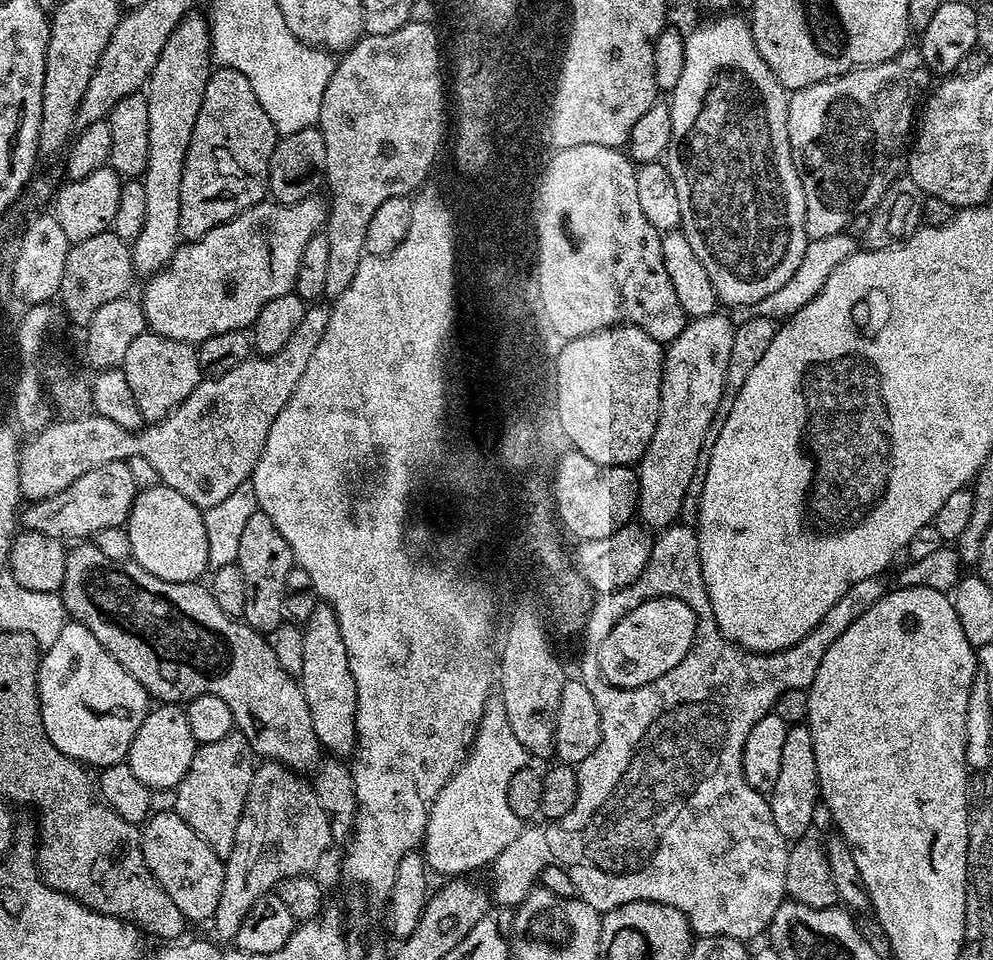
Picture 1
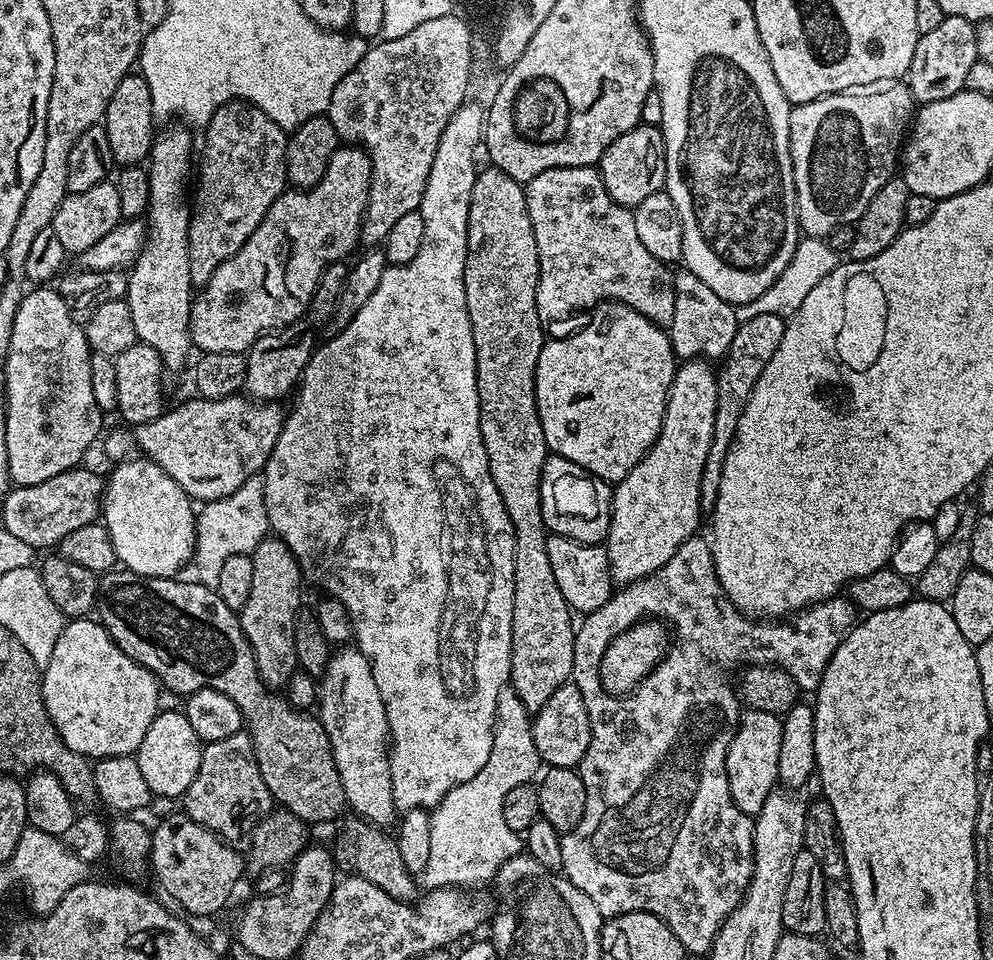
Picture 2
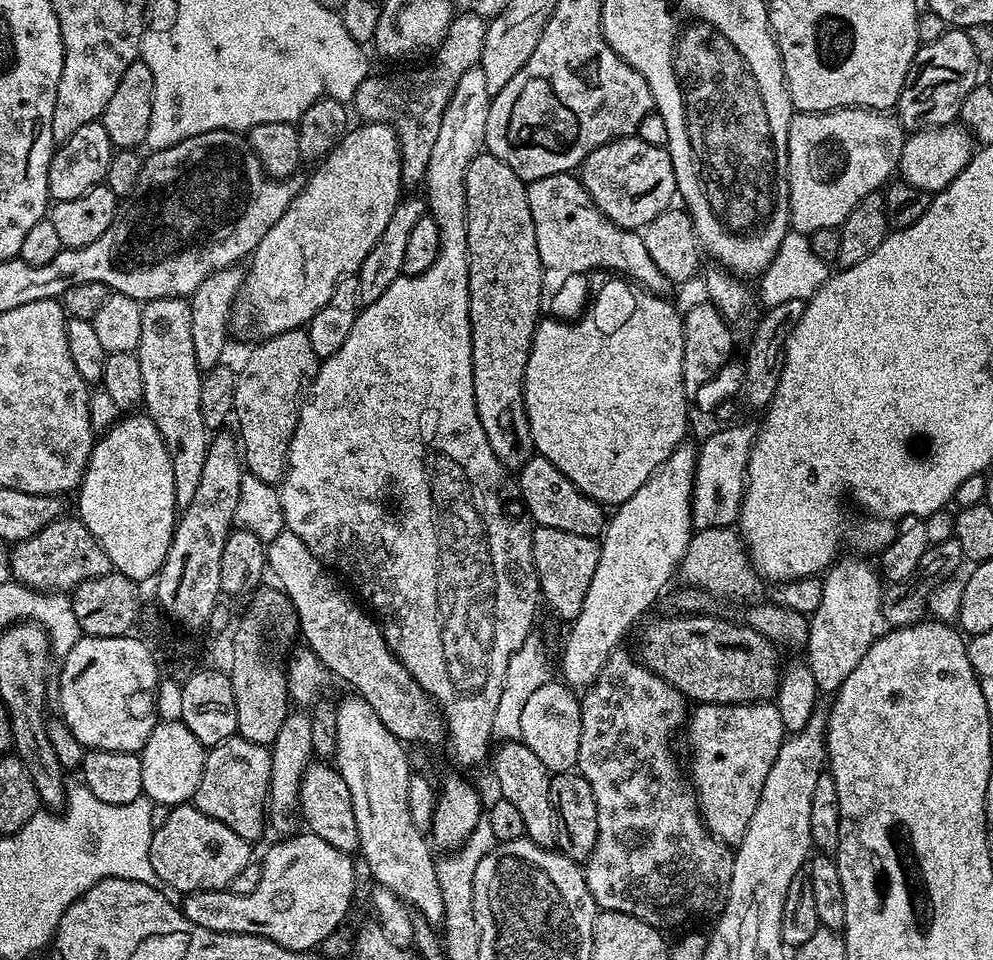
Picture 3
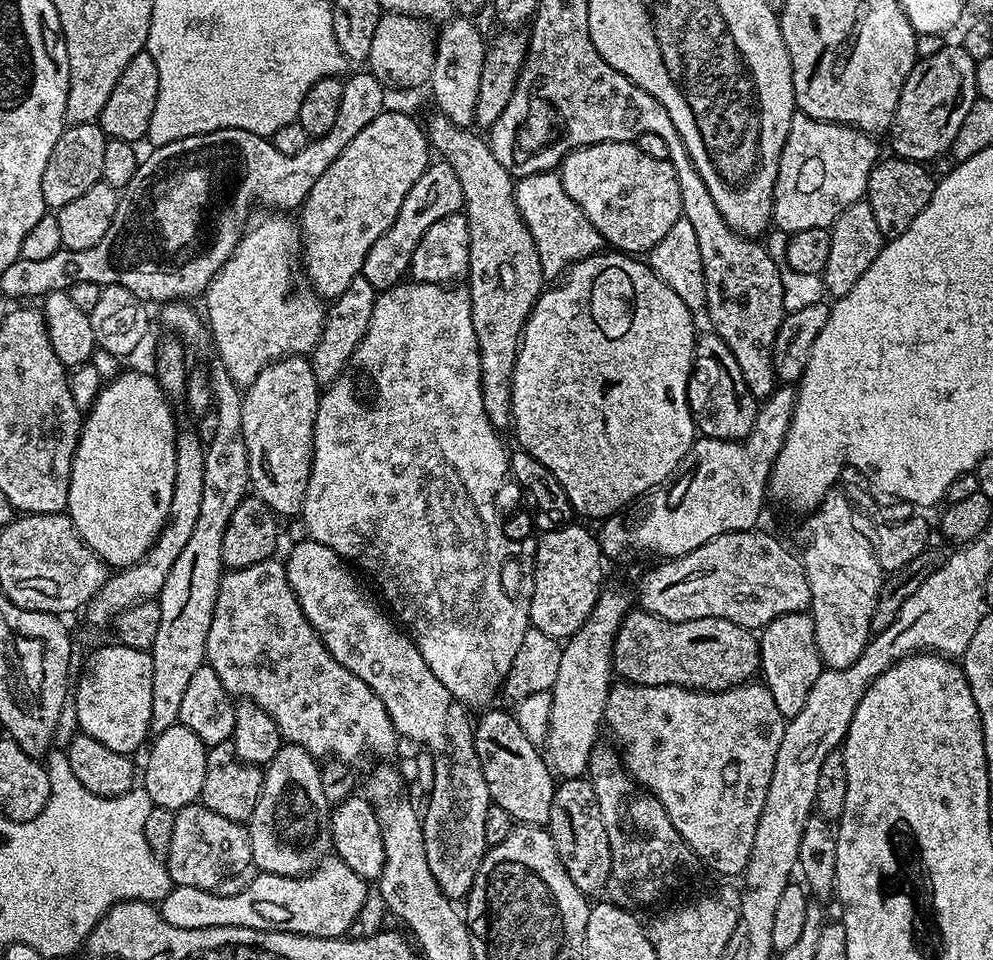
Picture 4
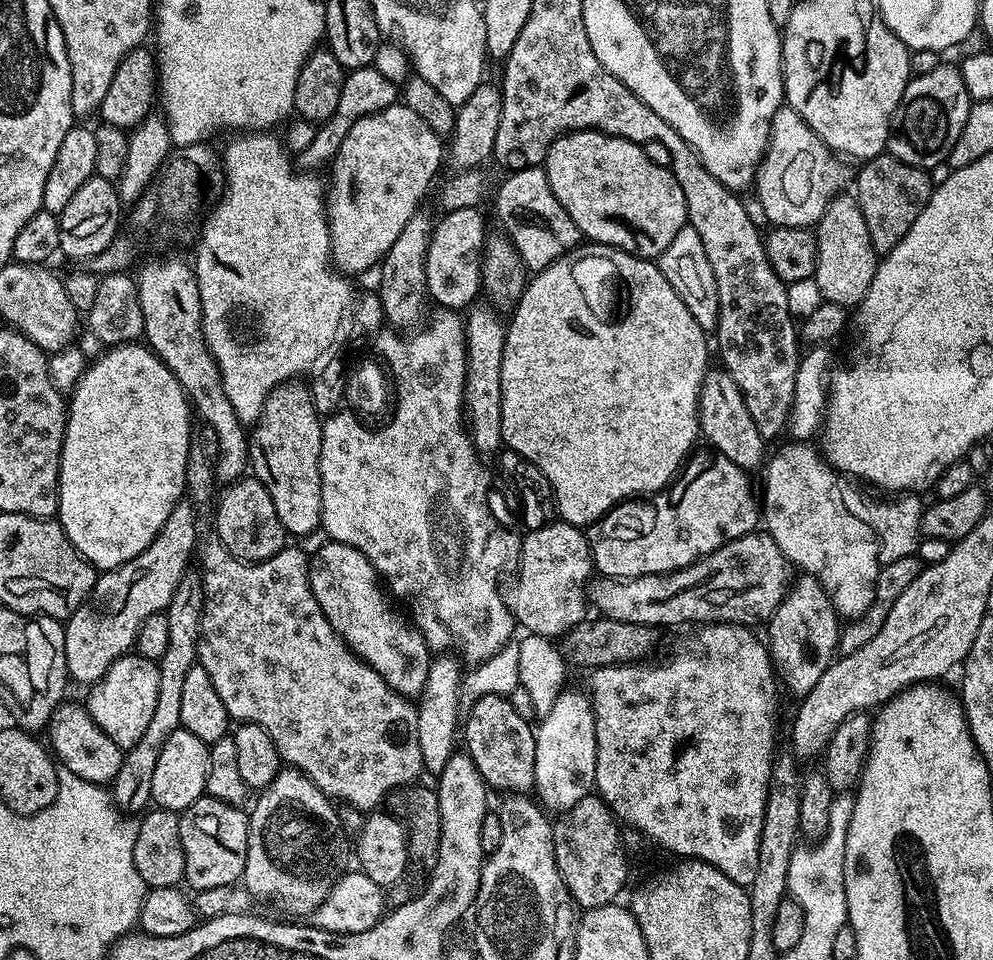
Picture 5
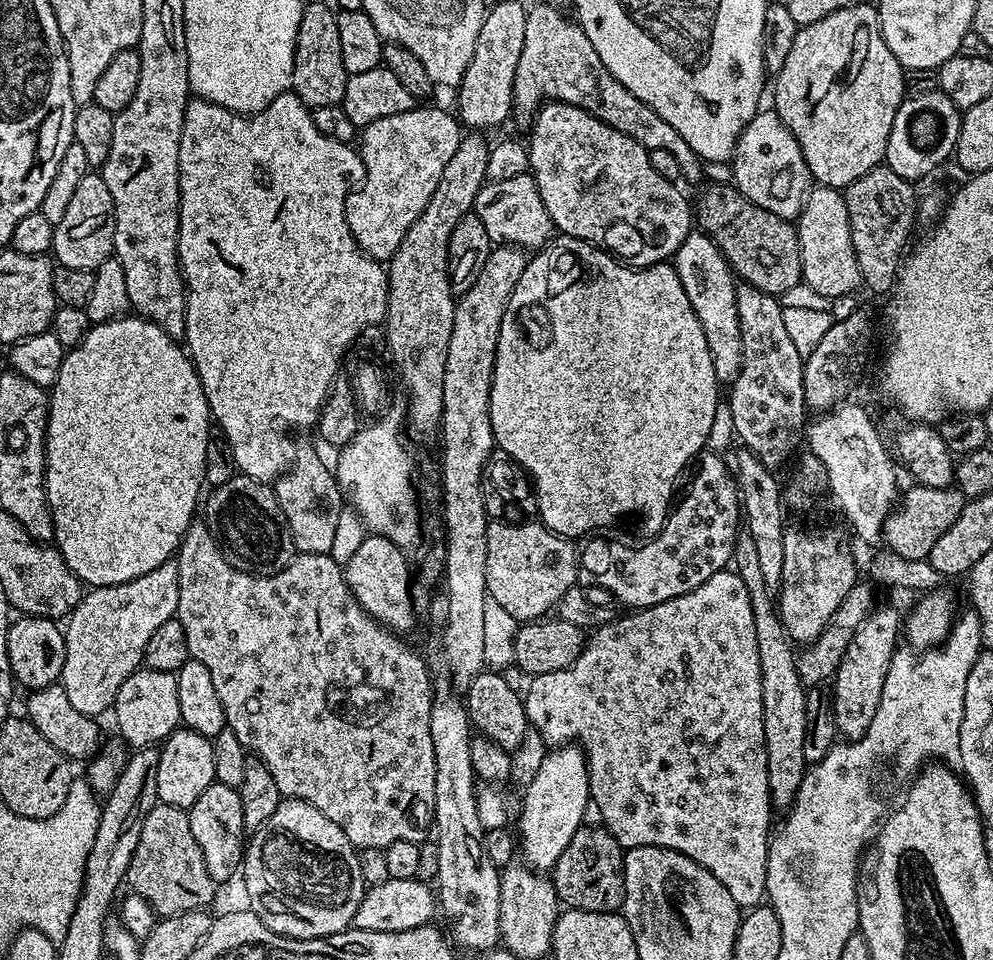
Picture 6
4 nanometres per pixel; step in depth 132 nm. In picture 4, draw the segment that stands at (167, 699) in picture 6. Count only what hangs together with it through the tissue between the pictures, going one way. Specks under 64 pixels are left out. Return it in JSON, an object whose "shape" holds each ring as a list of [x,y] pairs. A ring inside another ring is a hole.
{"shape":[[[111,643],[89,658],[80,681],[77,684],[75,681],[76,720],[83,735],[102,742],[102,746],[110,746],[115,752],[132,754],[150,736],[150,701],[154,691],[152,657],[145,649]]]}

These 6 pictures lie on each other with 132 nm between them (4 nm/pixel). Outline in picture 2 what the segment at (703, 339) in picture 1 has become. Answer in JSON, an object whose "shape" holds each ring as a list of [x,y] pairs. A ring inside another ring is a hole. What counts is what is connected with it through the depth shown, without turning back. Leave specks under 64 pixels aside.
{"shape":[[[685,359],[683,363],[677,367],[676,377],[672,379],[672,389],[668,391],[668,405],[664,411],[664,421],[662,422],[662,430],[658,434],[656,441],[650,446],[650,450],[638,462],[638,466],[634,466],[634,470],[630,470],[630,474],[626,474],[626,478],[619,481],[615,485],[612,494],[612,521],[608,527],[606,537],[606,547],[608,549],[608,563],[612,565],[612,579],[617,585],[627,586],[633,584],[635,580],[644,580],[650,574],[654,574],[662,566],[666,566],[666,562],[670,562],[670,558],[674,554],[674,550],[678,550],[678,546],[682,546],[682,542],[686,542],[691,536],[697,535],[700,524],[700,487],[706,481],[706,454],[710,454],[710,442],[714,438],[714,410],[718,410],[718,386],[716,385],[718,376],[713,366],[707,359]]]}

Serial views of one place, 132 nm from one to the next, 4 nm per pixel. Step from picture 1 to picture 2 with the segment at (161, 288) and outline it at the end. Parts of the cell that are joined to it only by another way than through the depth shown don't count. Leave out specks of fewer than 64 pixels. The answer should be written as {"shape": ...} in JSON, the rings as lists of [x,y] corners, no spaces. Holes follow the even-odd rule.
{"shape":[[[340,146],[337,147],[336,153],[330,158],[330,166],[328,172],[322,178],[322,182],[318,182],[318,186],[307,190],[286,190],[279,196],[270,206],[270,210],[262,218],[262,222],[252,231],[250,238],[246,238],[246,242],[239,248],[229,260],[224,260],[220,265],[212,271],[212,277],[209,278],[207,284],[199,289],[198,295],[192,302],[192,317],[188,323],[188,330],[192,334],[193,345],[201,353],[247,353],[248,349],[260,336],[264,336],[268,332],[275,332],[289,324],[295,324],[307,313],[312,307],[312,299],[314,298],[314,290],[318,286],[320,276],[324,272],[324,267],[333,261],[340,262],[351,254],[355,248],[358,248],[360,238],[360,225],[364,223],[364,211],[368,209],[368,187],[372,181],[372,164],[368,160],[368,154],[365,149],[359,146]]]}

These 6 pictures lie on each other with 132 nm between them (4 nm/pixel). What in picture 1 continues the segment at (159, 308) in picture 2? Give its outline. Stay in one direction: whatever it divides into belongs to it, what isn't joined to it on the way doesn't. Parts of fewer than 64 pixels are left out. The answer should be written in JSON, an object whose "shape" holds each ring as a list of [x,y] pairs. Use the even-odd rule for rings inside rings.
{"shape":[[[189,14],[181,20],[180,25],[170,34],[152,75],[148,78],[146,95],[150,110],[150,158],[146,162],[143,182],[146,186],[146,226],[142,226],[142,234],[131,241],[132,266],[144,278],[151,277],[161,271],[176,253],[181,243],[178,210],[182,198],[182,166],[186,162],[186,150],[190,146],[190,138],[194,134],[194,122],[198,122],[198,110],[202,110],[202,102],[206,94],[206,82],[214,71],[212,55],[212,33],[207,19],[197,14]]]}

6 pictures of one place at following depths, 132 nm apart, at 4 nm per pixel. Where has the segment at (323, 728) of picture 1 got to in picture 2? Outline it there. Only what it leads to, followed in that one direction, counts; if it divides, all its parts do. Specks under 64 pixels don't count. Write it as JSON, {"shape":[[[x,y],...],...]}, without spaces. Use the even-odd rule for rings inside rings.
{"shape":[[[349,646],[341,652],[333,651],[328,660],[323,676],[318,680],[318,719],[326,730],[326,738],[330,738],[330,750],[334,754],[334,766],[338,766],[338,778],[344,787],[345,801],[350,805],[357,817],[377,826],[388,826],[392,816],[397,815],[396,803],[392,800],[392,783],[390,782],[390,762],[388,750],[388,723],[386,710],[382,702],[382,694],[378,694],[378,686],[374,683],[374,674],[367,656],[355,647]]]}

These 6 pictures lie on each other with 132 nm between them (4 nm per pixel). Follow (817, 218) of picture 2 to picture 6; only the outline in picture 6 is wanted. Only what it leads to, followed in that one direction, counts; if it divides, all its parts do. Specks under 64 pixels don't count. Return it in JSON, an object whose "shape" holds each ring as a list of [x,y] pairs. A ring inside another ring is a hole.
{"shape":[[[761,110],[742,130],[730,161],[731,179],[752,203],[784,220],[795,221],[804,208],[804,200],[814,187],[806,158],[782,118],[774,110]]]}

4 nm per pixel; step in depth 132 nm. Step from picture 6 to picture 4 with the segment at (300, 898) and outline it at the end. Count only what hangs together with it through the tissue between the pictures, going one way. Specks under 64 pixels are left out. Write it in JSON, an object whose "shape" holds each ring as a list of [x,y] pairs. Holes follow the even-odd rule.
{"shape":[[[284,742],[278,754],[274,754],[274,758],[263,769],[264,781],[258,806],[254,806],[252,819],[246,824],[252,847],[252,864],[259,871],[283,876],[305,876],[329,855],[332,846],[330,805],[322,792],[320,767],[317,757],[311,756],[302,746]]]}

